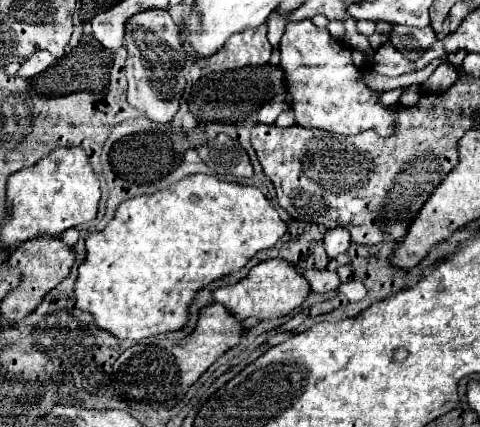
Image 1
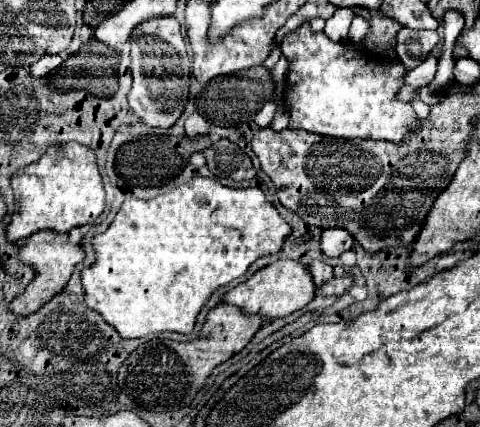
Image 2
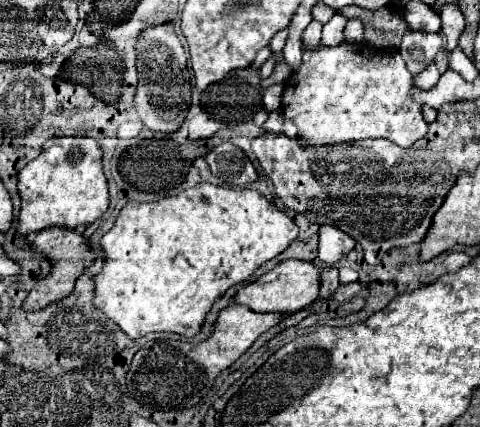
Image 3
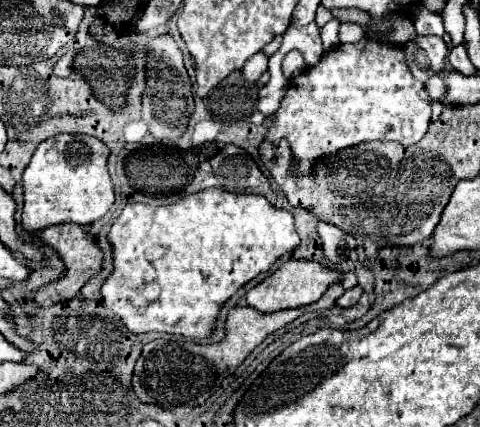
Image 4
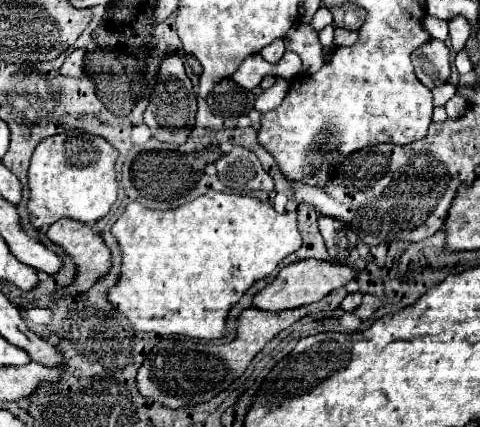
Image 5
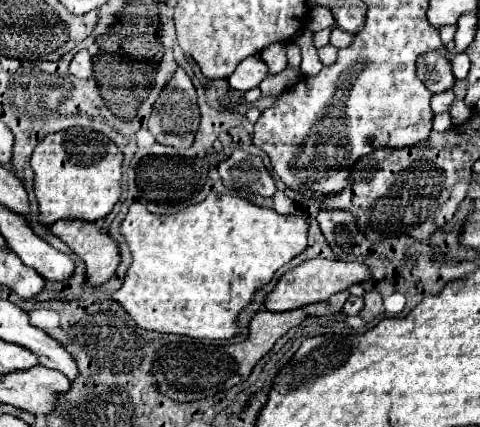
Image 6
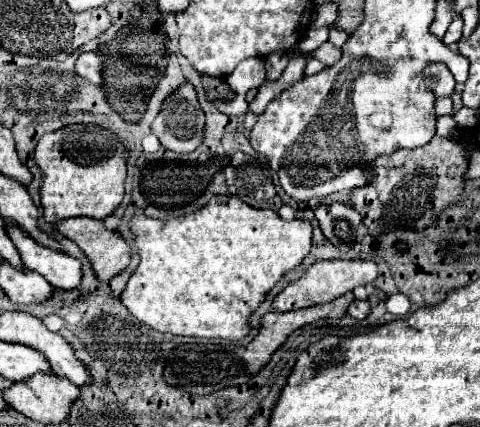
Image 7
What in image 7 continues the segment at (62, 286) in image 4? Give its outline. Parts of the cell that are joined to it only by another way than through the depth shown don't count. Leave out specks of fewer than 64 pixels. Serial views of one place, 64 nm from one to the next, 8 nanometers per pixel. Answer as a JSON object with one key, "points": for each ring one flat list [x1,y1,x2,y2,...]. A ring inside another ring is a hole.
{"points":[[68,218,62,220,56,228,86,254,100,282,112,280,130,262,130,248,126,242,118,232,106,230,100,220]]}

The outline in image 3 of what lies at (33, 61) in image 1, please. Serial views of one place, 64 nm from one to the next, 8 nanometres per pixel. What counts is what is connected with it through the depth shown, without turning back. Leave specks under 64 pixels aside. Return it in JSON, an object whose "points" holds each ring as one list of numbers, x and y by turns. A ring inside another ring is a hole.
{"points":[[58,55,50,64,38,64,38,70,40,70,40,74,52,78,52,76,58,76,60,74,66,61,67,57,65,55]]}

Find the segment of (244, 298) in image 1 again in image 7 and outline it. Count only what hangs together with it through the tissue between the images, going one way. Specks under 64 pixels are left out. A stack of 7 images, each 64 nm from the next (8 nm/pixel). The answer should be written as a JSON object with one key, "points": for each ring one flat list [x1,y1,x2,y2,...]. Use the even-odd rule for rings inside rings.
{"points":[[320,260,320,262,314,262,304,276,284,286,284,290,274,298,272,310,288,312,288,310,300,310,300,308,332,302,334,298,346,292,352,292,356,286,366,286,374,282,376,276,378,276,378,270,372,260]]}

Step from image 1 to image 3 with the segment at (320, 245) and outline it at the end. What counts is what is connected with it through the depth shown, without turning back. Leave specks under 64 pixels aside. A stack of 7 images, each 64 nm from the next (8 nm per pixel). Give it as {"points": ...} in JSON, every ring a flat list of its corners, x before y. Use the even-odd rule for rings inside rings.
{"points":[[334,267,320,268,321,271,321,286,320,300,330,298,330,294,338,288,338,269]]}

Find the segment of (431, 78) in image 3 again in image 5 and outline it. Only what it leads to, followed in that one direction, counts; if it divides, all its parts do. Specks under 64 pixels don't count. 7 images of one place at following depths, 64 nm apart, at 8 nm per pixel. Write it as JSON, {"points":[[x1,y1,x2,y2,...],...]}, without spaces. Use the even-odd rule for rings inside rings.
{"points":[[440,84,440,88,432,88,434,106,444,106,454,96,454,84]]}

